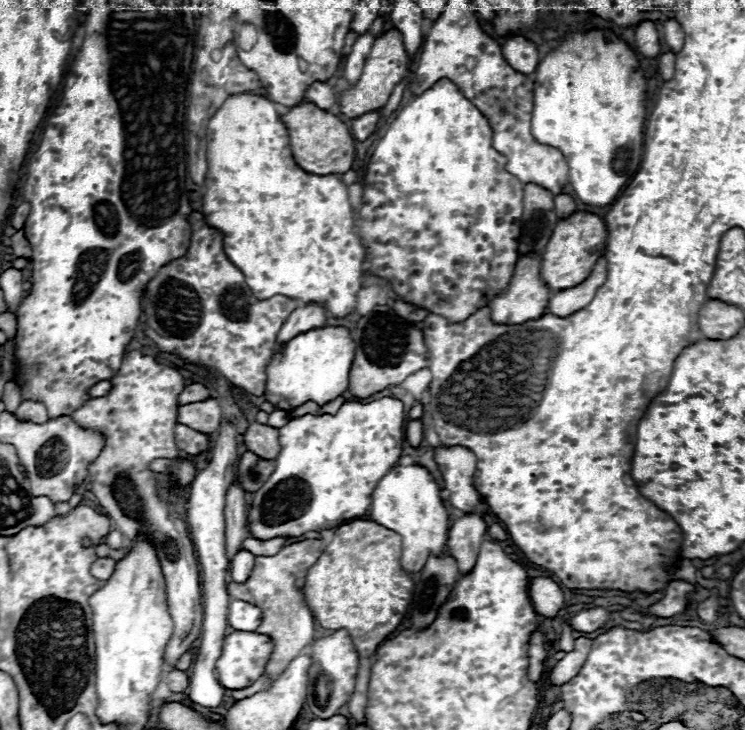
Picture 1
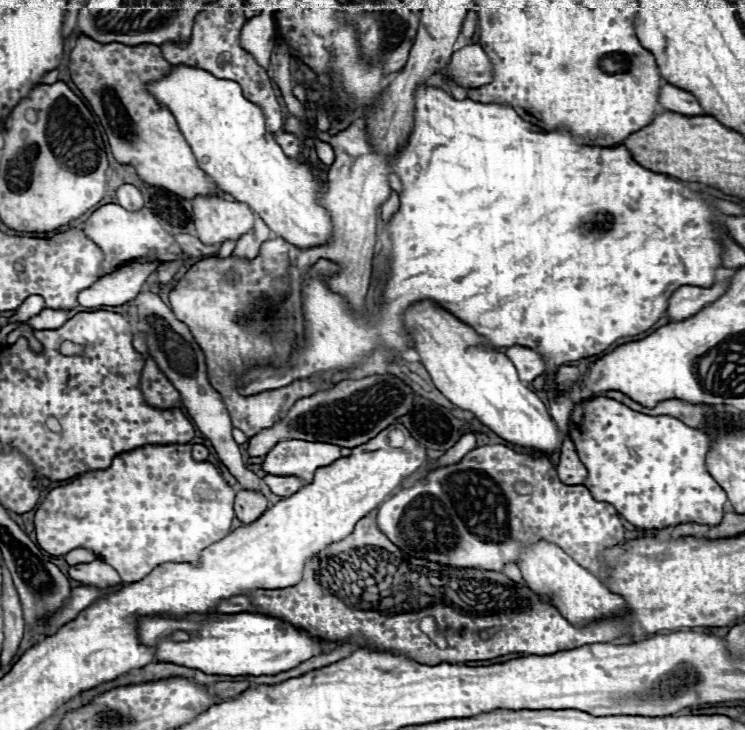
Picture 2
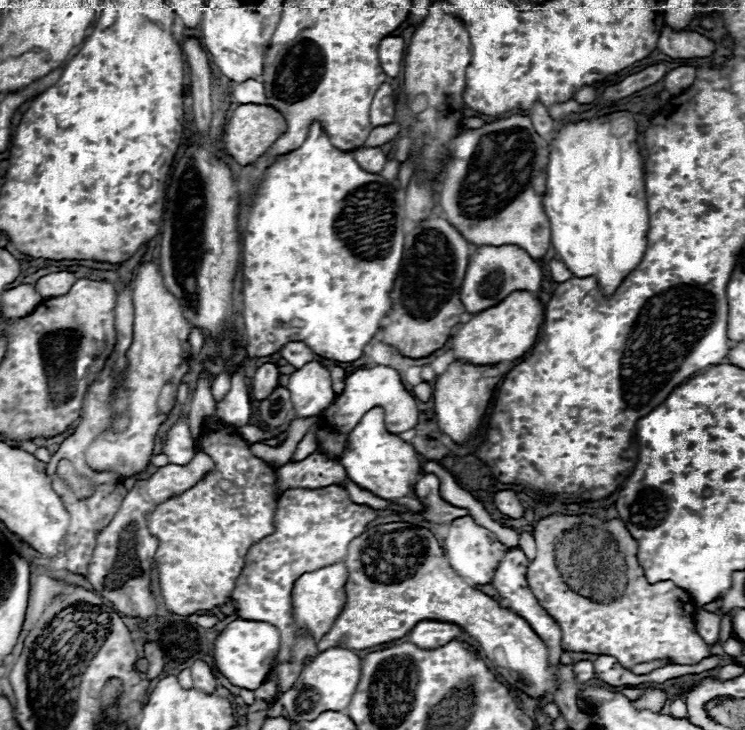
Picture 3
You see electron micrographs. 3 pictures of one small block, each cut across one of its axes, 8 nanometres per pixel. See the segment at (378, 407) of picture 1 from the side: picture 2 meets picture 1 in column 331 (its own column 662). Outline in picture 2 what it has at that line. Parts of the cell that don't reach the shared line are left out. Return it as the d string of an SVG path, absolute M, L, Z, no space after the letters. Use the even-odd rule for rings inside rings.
M598 396L574 406L570 414L568 436L576 444L576 452L590 472L586 488L594 494L596 500L612 504L618 510L618 514L624 516L636 528L660 530L684 522L708 526L720 524L724 516L724 504L728 498L726 492L716 484L716 480L706 470L706 454L710 452L712 442L704 430L690 428L666 414L648 416L612 398Z

